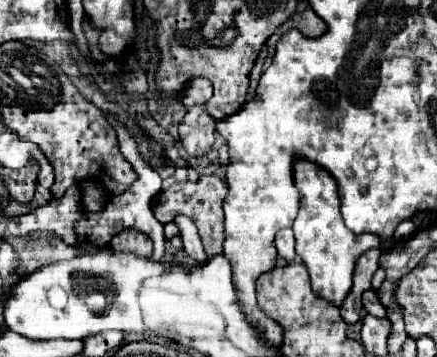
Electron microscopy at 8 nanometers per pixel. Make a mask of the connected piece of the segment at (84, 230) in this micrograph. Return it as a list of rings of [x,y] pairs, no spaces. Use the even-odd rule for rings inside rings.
[[[104,113],[104,117],[108,119],[108,123],[114,127],[116,135],[118,135],[118,143],[120,143],[120,151],[122,155],[128,159],[128,163],[134,167],[138,179],[136,183],[132,183],[132,187],[128,187],[128,191],[124,191],[124,195],[116,195],[116,199],[108,199],[104,211],[100,211],[100,215],[92,215],[92,213],[84,213],[86,217],[78,223],[78,235],[80,235],[80,243],[78,243],[78,249],[80,251],[96,251],[100,247],[106,247],[110,243],[110,239],[124,227],[132,227],[132,229],[140,229],[142,233],[146,235],[152,235],[152,241],[154,241],[154,259],[162,259],[162,253],[164,253],[164,227],[162,223],[154,217],[152,213],[152,199],[154,195],[160,193],[160,185],[162,185],[162,179],[160,175],[154,171],[154,167],[150,163],[144,161],[142,153],[138,151],[138,143],[134,139],[134,135],[128,131],[128,127],[124,123],[120,123],[120,119],[116,115],[110,115],[110,113]]]

